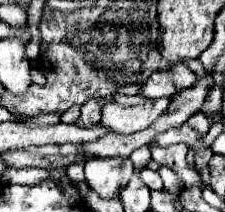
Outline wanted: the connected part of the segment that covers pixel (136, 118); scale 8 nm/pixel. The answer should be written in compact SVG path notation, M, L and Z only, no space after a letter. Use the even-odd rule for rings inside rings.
M162 97L162 99L148 99L142 105L134 107L122 107L118 103L106 103L102 109L102 125L112 129L114 133L128 135L136 133L142 129L148 129L158 117L166 113L170 107L172 97Z

